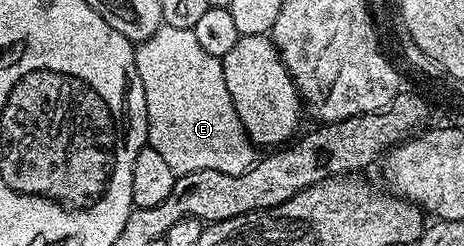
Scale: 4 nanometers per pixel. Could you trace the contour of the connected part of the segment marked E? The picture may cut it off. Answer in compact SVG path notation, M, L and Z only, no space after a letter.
M163 26L146 40L141 41L134 49L136 70L140 74L140 82L144 86L144 102L148 130L146 138L149 147L154 148L172 166L175 177L183 176L196 170L220 170L220 174L244 174L255 163L256 145L251 140L238 115L236 106L232 106L232 98L228 94L228 86L224 82L222 61L217 56L208 54L196 42L196 34L192 28L171 28Z

